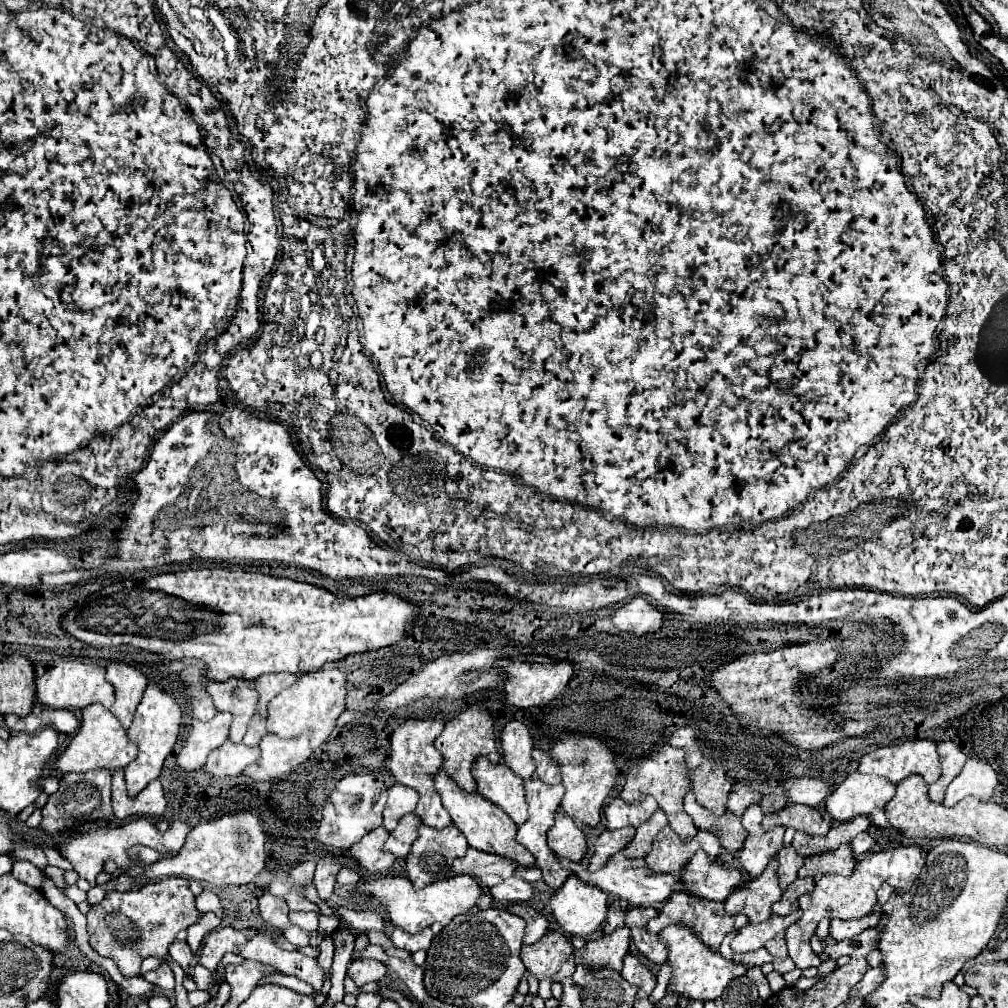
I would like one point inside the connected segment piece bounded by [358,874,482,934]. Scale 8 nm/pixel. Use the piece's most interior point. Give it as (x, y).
(410, 909)

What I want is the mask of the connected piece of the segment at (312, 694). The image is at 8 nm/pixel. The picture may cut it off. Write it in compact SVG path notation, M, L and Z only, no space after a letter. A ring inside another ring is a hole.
M326 666L314 674L302 674L290 690L280 692L268 706L268 732L280 738L292 738L304 730L314 730L310 744L318 748L336 728L336 720L346 710L346 670Z

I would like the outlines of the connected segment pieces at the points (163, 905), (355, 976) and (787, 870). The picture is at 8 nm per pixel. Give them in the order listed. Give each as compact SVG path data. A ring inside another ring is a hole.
M170 876L158 882L148 882L130 892L108 890L104 900L94 904L86 916L90 946L100 956L114 960L122 976L130 978L140 974L140 964L144 958L166 958L168 946L176 940L176 934L192 926L200 918L200 912L194 906L194 894L188 888L188 880ZM134 934L138 934L138 938L134 938Z
M354 960L348 966L348 974L350 978L356 982L356 986L364 986L368 982L378 982L386 976L386 966L378 960Z
M784 846L778 854L778 882L780 882L780 888L784 890L790 882L794 882L798 876L798 868L802 866L804 858L798 856L793 846Z

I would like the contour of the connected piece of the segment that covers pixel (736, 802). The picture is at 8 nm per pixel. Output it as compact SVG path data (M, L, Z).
M742 786L742 788L736 788L732 794L730 794L730 800L728 800L728 810L736 816L742 816L742 812L746 810L748 804L752 802L760 802L762 794L748 788L748 786Z

